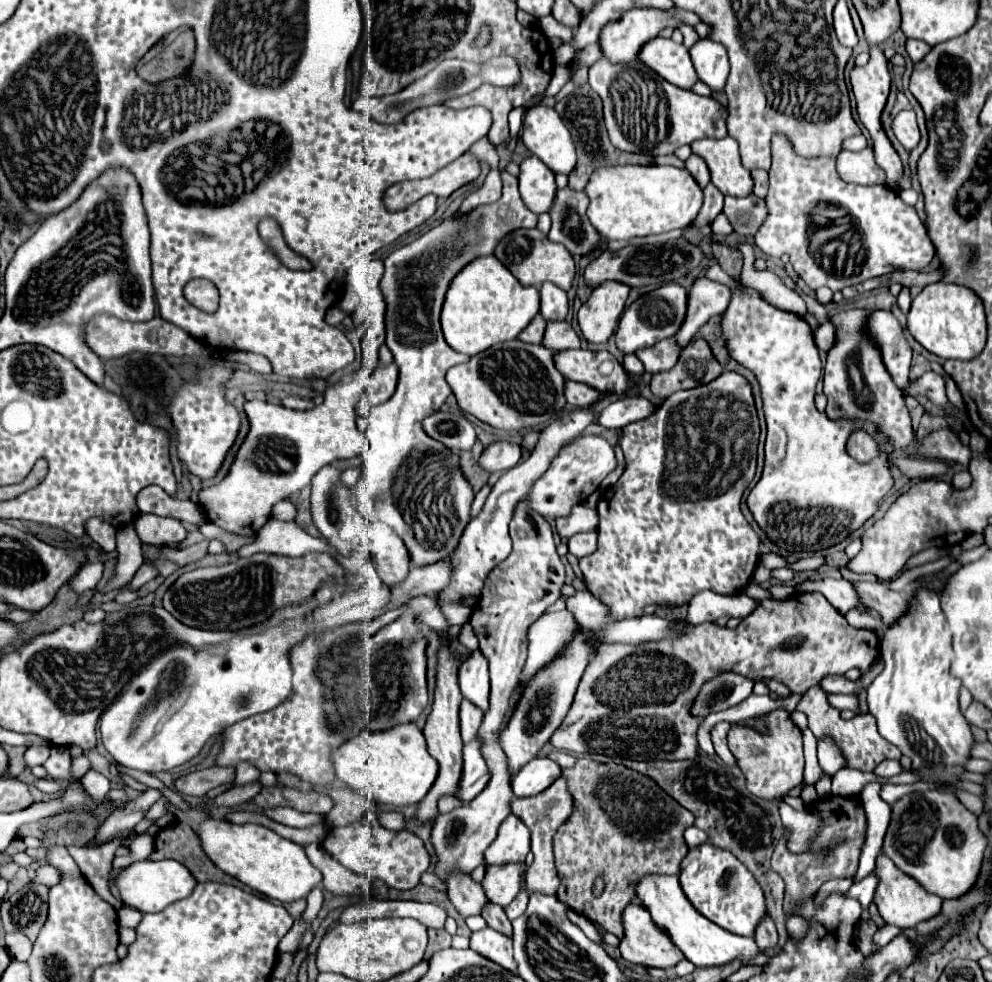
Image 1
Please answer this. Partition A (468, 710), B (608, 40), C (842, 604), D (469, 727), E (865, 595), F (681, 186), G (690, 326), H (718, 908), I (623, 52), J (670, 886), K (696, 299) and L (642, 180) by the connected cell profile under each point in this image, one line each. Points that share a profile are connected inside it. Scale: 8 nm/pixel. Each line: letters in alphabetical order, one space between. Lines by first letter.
A D
B I
C
E
F L
G K
H
J

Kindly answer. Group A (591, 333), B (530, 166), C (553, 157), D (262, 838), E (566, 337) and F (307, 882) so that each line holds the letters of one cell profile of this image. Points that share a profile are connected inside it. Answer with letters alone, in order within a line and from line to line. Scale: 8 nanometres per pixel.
A
B
C
D F
E

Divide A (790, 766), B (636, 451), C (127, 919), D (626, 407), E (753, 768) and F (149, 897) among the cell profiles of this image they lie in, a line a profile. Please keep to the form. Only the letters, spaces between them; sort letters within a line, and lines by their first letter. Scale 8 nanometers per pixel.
A E
B
C
D
F

